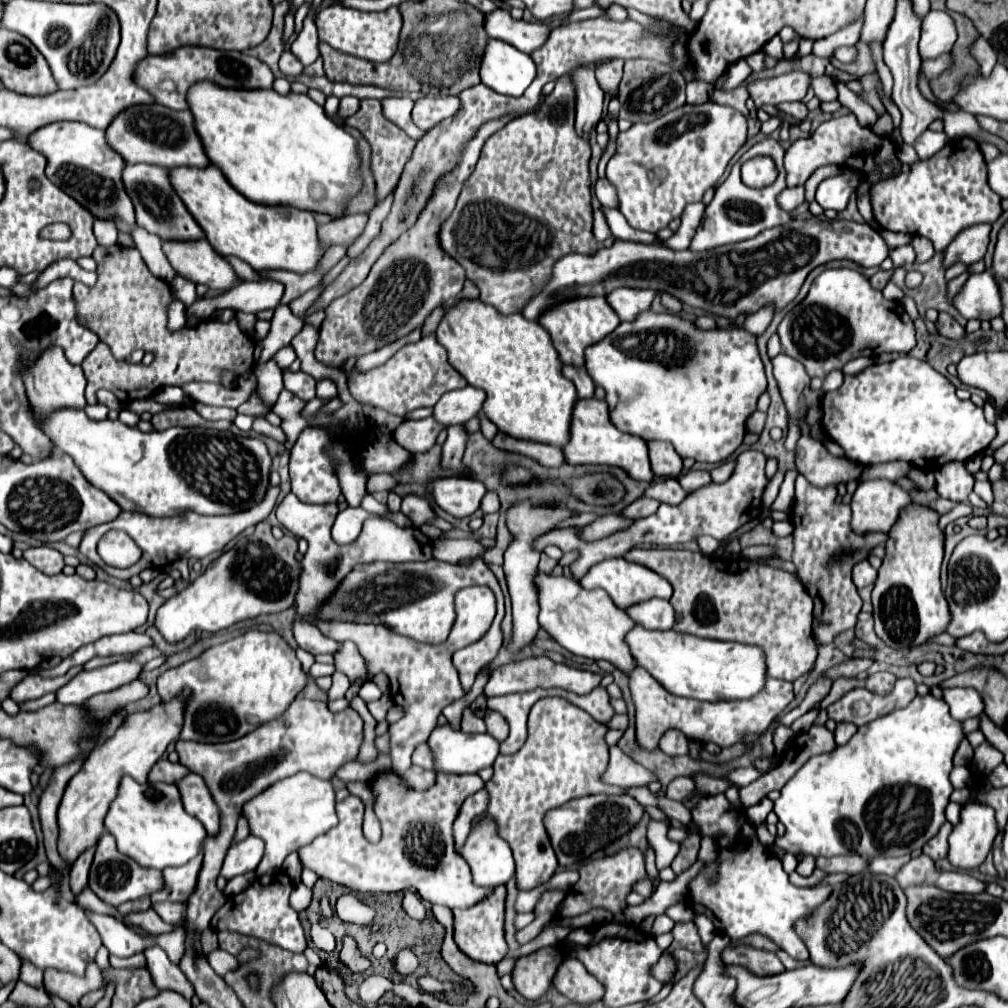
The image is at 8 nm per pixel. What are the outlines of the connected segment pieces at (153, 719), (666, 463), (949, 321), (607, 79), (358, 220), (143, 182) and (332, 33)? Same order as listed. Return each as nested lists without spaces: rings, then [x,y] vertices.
[[[184,696],[172,702],[162,702],[146,712],[130,714],[130,720],[126,720],[126,724],[118,728],[118,732],[110,740],[106,740],[106,744],[102,744],[102,748],[90,752],[80,772],[70,778],[70,784],[66,786],[64,798],[58,808],[58,842],[60,852],[62,856],[66,856],[66,860],[74,862],[78,858],[78,852],[84,852],[86,848],[90,848],[90,844],[96,844],[98,838],[104,834],[104,818],[112,800],[118,794],[124,774],[130,774],[140,784],[148,782],[148,772],[152,770],[152,766],[166,752],[168,744],[180,736],[182,712]]]
[[[654,442],[654,444],[648,444],[648,448],[650,448],[650,462],[654,464],[656,476],[680,476],[682,474],[684,464],[672,444]]]
[[[940,312],[938,316],[938,324],[936,324],[938,332],[944,336],[944,338],[950,338],[950,340],[964,340],[966,338],[966,330],[948,314]]]
[[[622,58],[600,60],[600,64],[596,66],[596,76],[598,76],[598,84],[604,88],[604,92],[610,92],[612,96],[618,92],[618,82],[622,78],[622,66],[624,66]]]
[[[350,214],[340,220],[332,220],[328,224],[322,224],[318,228],[318,236],[328,246],[334,246],[334,244],[350,246],[362,234],[364,226],[366,226],[364,214]]]
[[[134,164],[126,166],[126,172],[122,174],[122,180],[126,184],[126,192],[130,192],[130,198],[136,208],[136,220],[138,226],[144,228],[150,234],[158,234],[160,240],[202,240],[204,230],[194,220],[194,216],[188,212],[180,196],[174,192],[174,186],[170,182],[170,170],[150,164]]]
[[[328,6],[318,14],[316,26],[318,26],[318,38],[328,46],[332,46],[334,50],[370,62],[388,62],[396,52],[398,34],[402,28],[402,16],[398,6],[392,6],[384,12],[372,12],[372,14],[350,10],[350,8],[340,8],[340,14],[332,14],[332,6]]]

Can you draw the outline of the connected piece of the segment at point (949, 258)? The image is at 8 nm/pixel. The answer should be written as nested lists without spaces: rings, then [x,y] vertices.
[[[980,224],[970,230],[962,230],[944,252],[944,268],[962,262],[966,266],[978,262],[986,254],[986,246],[990,242],[990,224]]]

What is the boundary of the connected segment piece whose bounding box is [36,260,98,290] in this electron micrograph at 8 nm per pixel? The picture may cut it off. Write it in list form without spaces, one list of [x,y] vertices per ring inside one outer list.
[[[58,260],[58,262],[54,262],[54,264],[50,264],[42,274],[40,274],[40,278],[38,278],[38,290],[42,288],[42,286],[46,286],[46,284],[50,284],[52,280],[56,280],[56,278],[62,278],[62,276],[70,276],[72,280],[78,280],[78,282],[82,282],[82,284],[86,284],[86,286],[94,286],[96,284],[96,272],[88,272],[88,270],[84,270],[84,268],[80,268],[74,260]]]

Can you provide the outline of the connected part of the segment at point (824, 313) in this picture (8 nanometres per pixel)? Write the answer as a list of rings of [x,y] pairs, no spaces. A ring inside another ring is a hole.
[[[828,268],[820,276],[816,276],[804,302],[794,306],[780,322],[778,336],[782,342],[782,352],[802,362],[806,372],[812,378],[820,378],[820,380],[824,380],[832,370],[840,370],[852,358],[858,358],[858,356],[876,358],[884,352],[908,352],[916,344],[914,322],[904,312],[902,304],[886,300],[882,292],[868,282],[864,274],[850,268]]]

